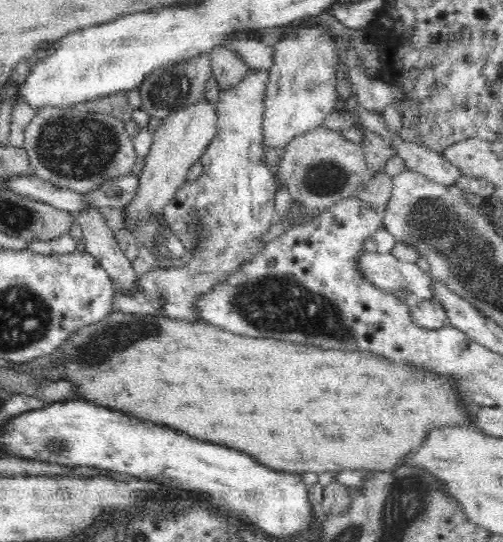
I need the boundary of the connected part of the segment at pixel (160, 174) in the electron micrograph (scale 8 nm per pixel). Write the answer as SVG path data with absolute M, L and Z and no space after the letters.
M204 98L160 121L154 131L151 149L144 157L142 172L137 176L139 180L137 194L123 209L126 219L124 227L130 234L133 235L139 225L161 217L164 207L172 201L182 185L187 183L185 178L189 167L200 159L203 151L209 147L211 139L215 137L215 133L217 133L215 103Z

